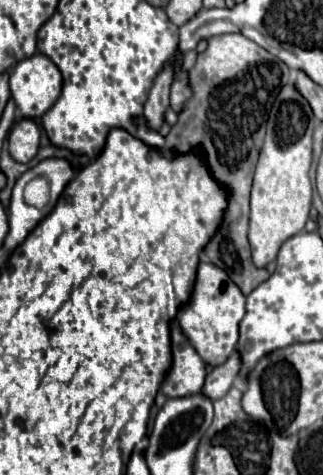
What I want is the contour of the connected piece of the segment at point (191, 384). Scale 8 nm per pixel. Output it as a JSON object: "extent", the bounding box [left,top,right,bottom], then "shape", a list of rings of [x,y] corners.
{"extent":[161,323,205,397],"shape":[[[171,323],[171,347],[173,347],[173,365],[161,385],[161,391],[167,397],[187,397],[203,389],[205,383],[205,363],[185,339],[179,329],[179,323]]]}

